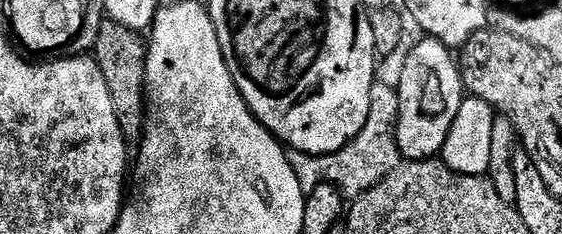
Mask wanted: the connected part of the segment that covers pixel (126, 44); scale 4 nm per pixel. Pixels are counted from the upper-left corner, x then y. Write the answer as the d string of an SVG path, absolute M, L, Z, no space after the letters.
M104 19L99 27L97 42L93 49L93 58L101 66L101 74L105 74L105 86L109 86L109 98L113 98L113 110L117 110L117 122L128 141L135 142L143 135L143 125L147 114L145 89L147 87L147 44L140 33L132 28L121 26L116 20Z

